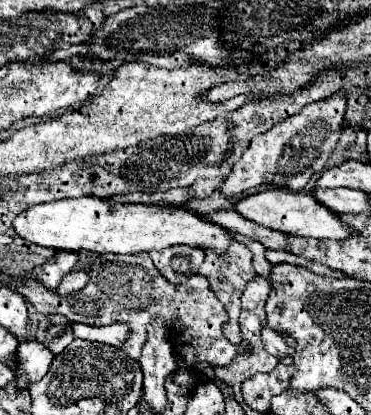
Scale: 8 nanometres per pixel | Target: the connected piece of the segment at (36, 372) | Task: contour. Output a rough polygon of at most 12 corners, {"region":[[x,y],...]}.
{"region":[[36,339],[20,343],[16,355],[26,385],[40,381],[54,353]]}

